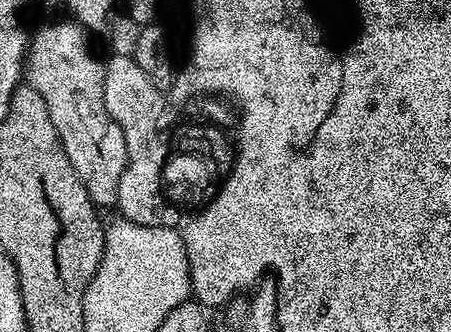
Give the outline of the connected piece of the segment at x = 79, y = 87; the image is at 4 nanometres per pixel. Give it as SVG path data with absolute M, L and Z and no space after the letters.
M71 18L43 24L36 32L34 29L27 46L25 80L45 98L49 118L57 126L69 162L73 162L92 204L103 209L115 204L117 186L127 168L127 147L121 126L107 112L103 85L105 64L102 59L99 61L90 39L87 29Z

